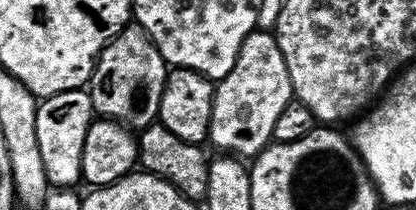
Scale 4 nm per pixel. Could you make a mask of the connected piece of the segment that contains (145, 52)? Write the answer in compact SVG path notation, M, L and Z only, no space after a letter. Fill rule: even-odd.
M131 29L108 42L100 52L95 69L91 71L89 93L91 95L91 109L100 119L122 124L135 132L142 132L156 121L159 112L159 97L164 84L167 83L169 67L163 61L159 49L151 43L151 39L142 30Z

